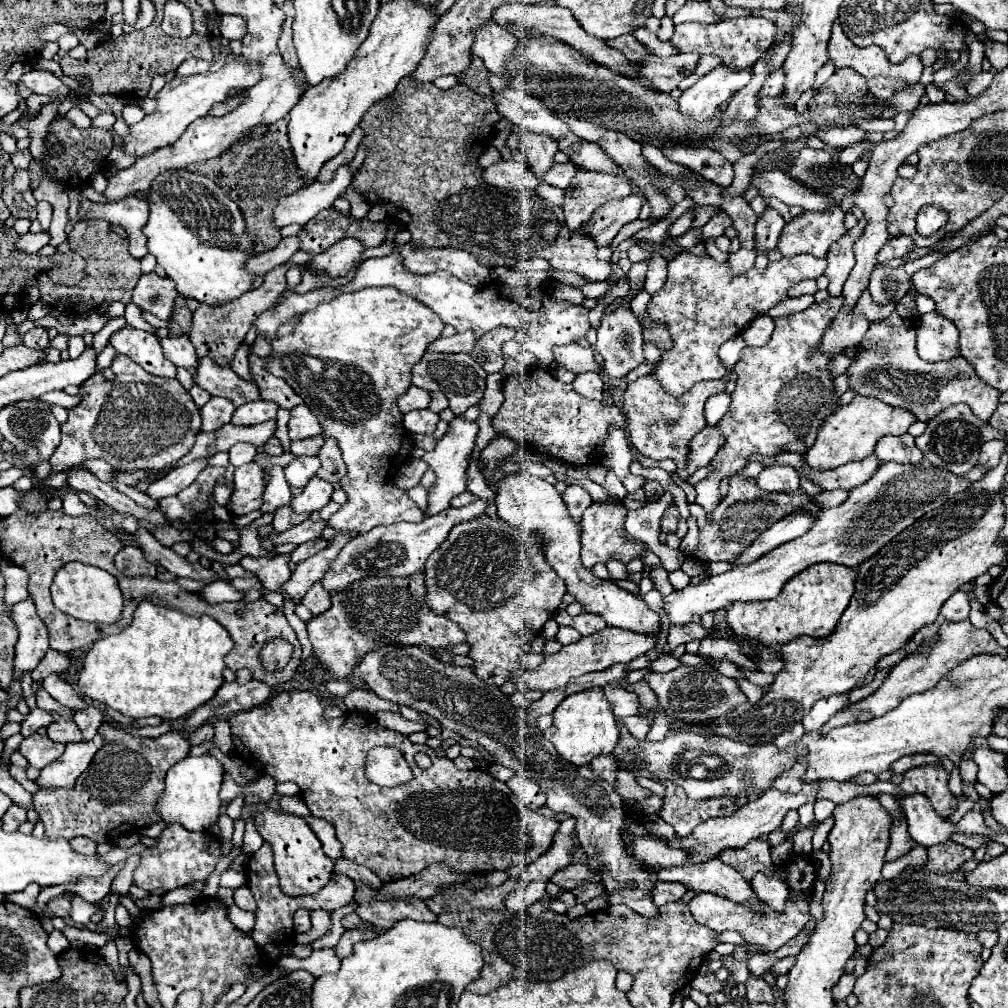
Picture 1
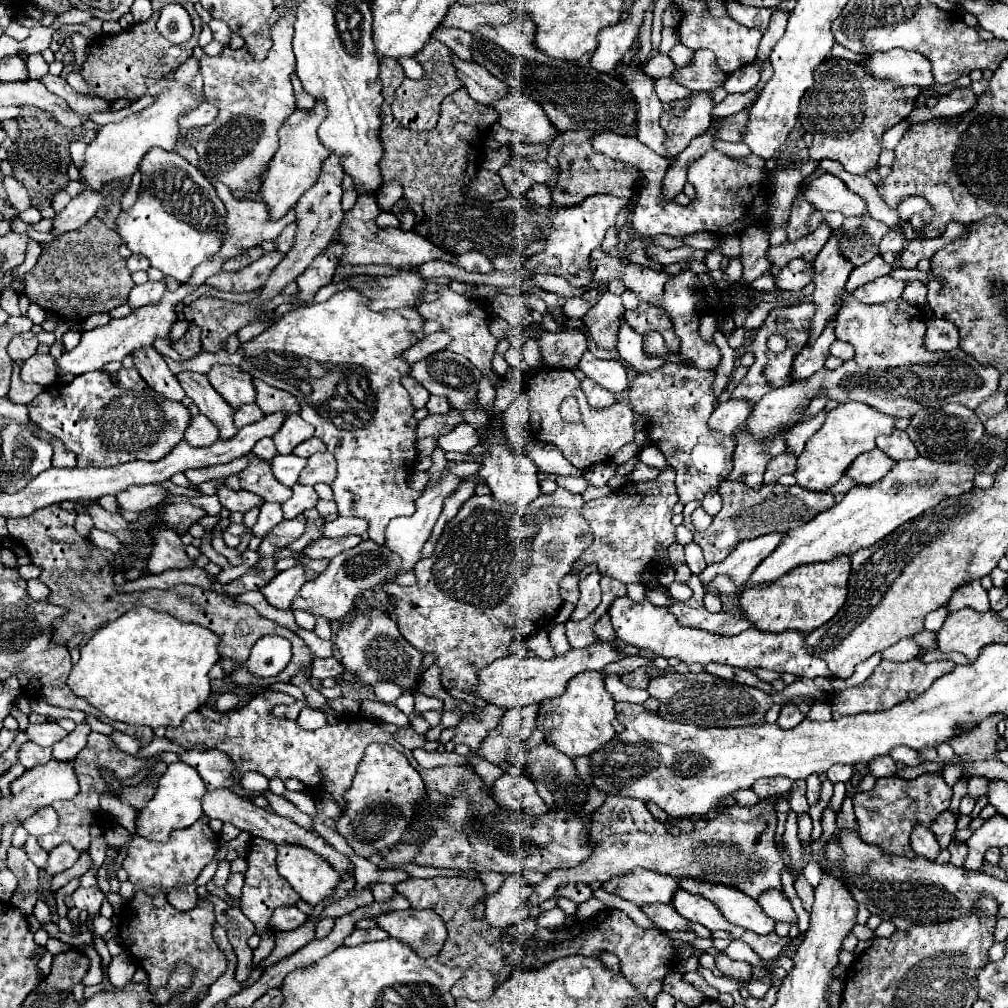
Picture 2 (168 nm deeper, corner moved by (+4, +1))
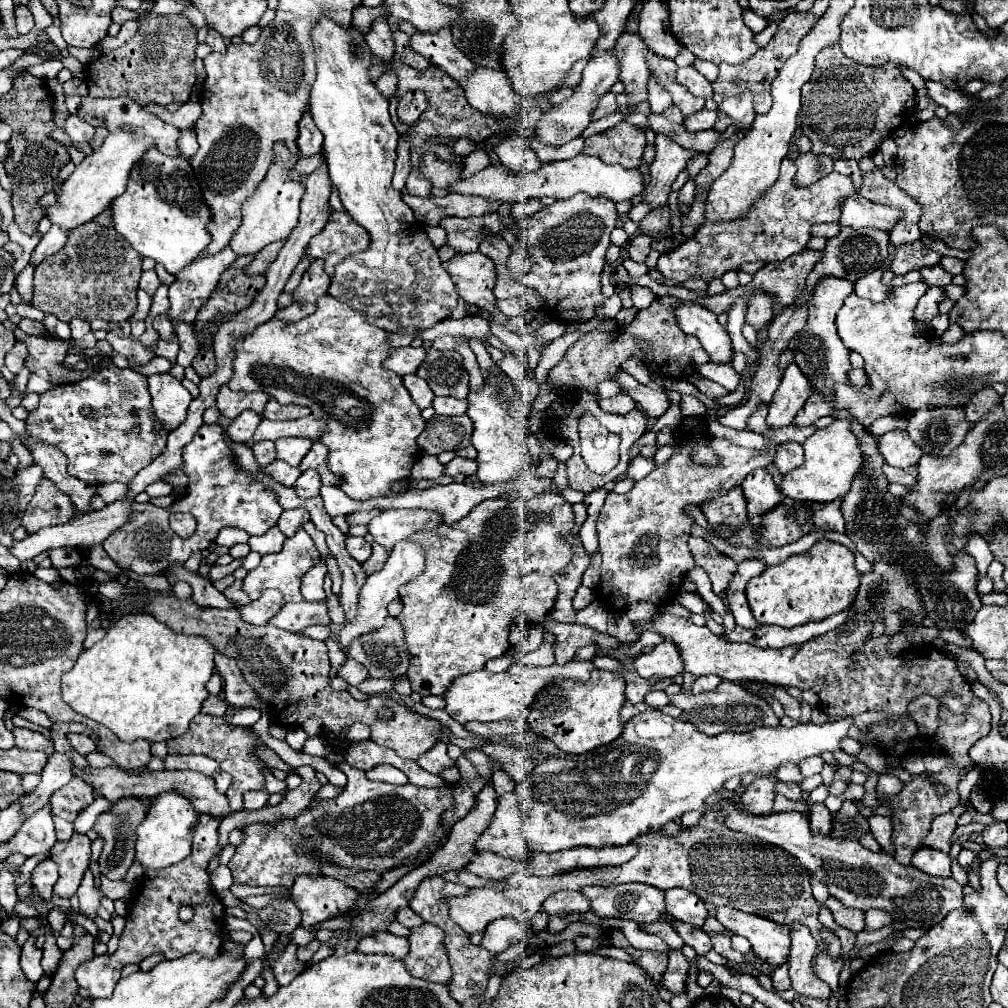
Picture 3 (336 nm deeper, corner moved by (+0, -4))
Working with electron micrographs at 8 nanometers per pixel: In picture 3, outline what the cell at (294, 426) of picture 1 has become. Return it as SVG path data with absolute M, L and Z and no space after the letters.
M280 438L276 440L276 458L288 462L290 466L298 466L306 452L310 450L312 440L304 438Z

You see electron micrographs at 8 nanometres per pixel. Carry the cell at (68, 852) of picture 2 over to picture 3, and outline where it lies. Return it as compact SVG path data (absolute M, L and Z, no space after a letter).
M50 858L40 862L34 868L30 880L32 880L32 886L36 888L38 896L44 898L44 900L50 900L52 898L52 888L54 888L54 884L58 880L58 866L56 866L56 862L50 860Z

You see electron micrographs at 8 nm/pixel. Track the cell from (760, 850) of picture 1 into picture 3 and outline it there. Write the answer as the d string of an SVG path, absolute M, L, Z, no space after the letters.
M792 924L790 930L792 930L792 952L788 966L790 966L792 988L802 996L828 1000L832 994L828 984L814 974L814 958L818 954L818 942L812 940L808 928L800 924Z

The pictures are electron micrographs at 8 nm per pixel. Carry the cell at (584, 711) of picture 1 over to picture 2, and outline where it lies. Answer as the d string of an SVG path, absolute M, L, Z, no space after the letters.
M586 671L568 681L564 695L548 699L542 703L538 711L538 729L546 735L546 743L554 745L558 751L568 755L570 759L588 757L594 751L602 749L616 735L612 727L612 719L616 717L614 699L604 689L604 679L596 671Z

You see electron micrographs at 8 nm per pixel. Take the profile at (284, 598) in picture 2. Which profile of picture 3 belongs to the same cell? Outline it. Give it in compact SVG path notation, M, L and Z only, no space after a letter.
M278 590L262 592L262 596L256 602L250 602L246 606L240 606L240 618L254 626L264 626L282 606L282 594Z

